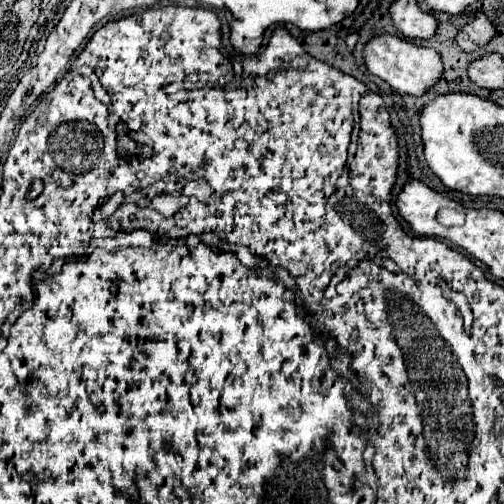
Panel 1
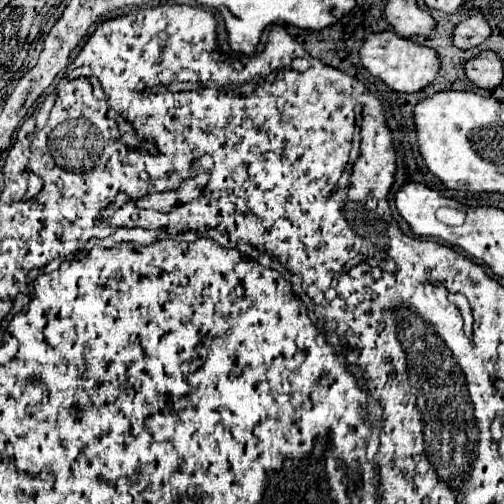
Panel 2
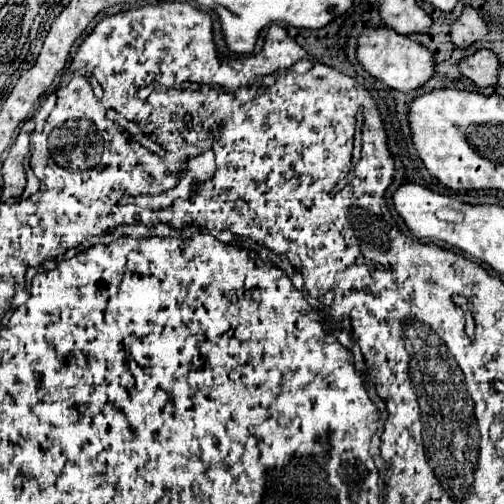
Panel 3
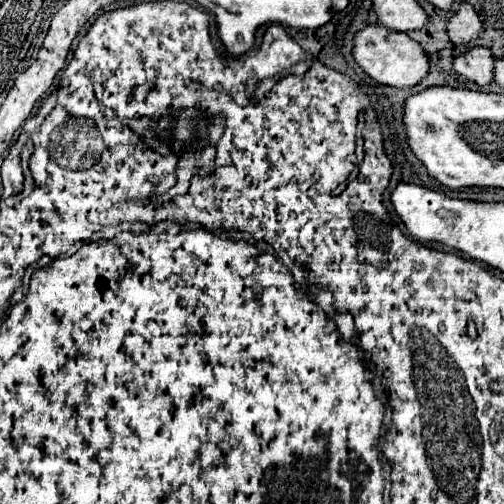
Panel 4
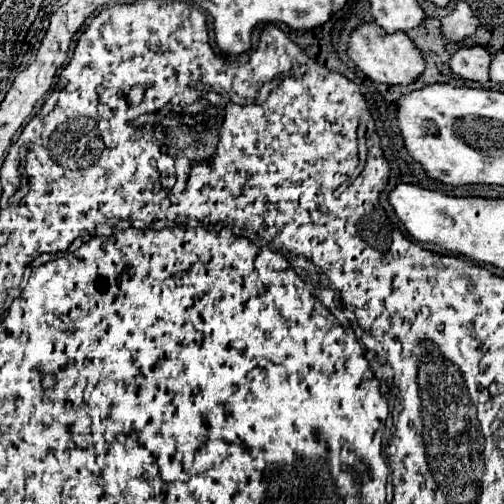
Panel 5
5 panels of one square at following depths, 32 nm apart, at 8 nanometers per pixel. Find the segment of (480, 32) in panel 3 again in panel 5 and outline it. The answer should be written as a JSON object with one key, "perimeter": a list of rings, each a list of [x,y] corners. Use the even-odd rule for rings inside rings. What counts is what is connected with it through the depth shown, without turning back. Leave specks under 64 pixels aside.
{"perimeter":[[[458,2],[456,10],[442,20],[442,32],[452,42],[462,42],[478,30],[480,22],[476,20],[472,8],[466,2]]]}

